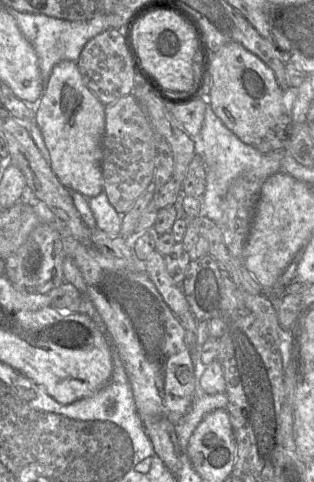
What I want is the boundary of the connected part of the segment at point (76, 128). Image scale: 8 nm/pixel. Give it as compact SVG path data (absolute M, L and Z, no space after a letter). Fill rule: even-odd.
M63 60L56 64L35 106L35 122L42 132L50 156L50 165L60 182L70 191L92 198L103 190L102 139L105 131L105 105L84 84L77 63Z

